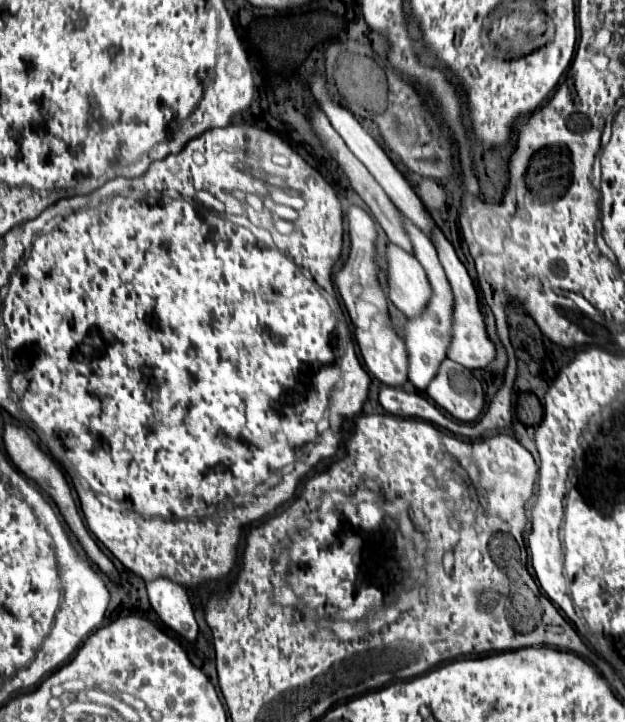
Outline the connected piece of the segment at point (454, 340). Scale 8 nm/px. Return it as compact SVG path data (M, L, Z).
M433 223L431 227L431 237L433 237L433 245L437 249L439 261L445 269L447 281L451 285L451 293L453 293L453 317L451 317L451 345L447 349L447 357L461 363L467 369L483 369L487 367L493 357L495 357L495 347L487 337L485 331L485 321L483 315L479 311L479 301L477 301L477 291L473 285L473 279L469 277L467 269L463 267L463 263L459 261L453 245L447 241L447 237L443 235L443 231Z

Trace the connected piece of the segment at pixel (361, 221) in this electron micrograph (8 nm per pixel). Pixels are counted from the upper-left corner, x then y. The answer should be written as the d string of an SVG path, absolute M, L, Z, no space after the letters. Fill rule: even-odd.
M351 205L347 209L349 219L349 239L351 249L349 257L343 263L343 267L335 275L337 291L347 307L347 313L353 323L355 339L361 351L361 357L365 361L365 367L373 377L377 377L385 385L403 385L407 381L407 351L403 347L401 337L393 331L391 319L387 313L387 299L385 293L377 281L377 267L375 267L375 223L373 219L357 205Z

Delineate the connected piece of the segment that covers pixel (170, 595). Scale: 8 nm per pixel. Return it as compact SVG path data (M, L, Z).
M161 577L161 579L147 581L147 593L161 621L169 625L175 633L185 637L187 641L195 641L197 621L193 617L193 609L191 609L187 591L179 583L167 577Z

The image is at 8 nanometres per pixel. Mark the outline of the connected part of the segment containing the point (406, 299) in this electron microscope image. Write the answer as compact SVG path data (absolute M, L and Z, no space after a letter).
M387 245L387 297L407 317L419 315L431 297L427 275L419 261L399 245Z

